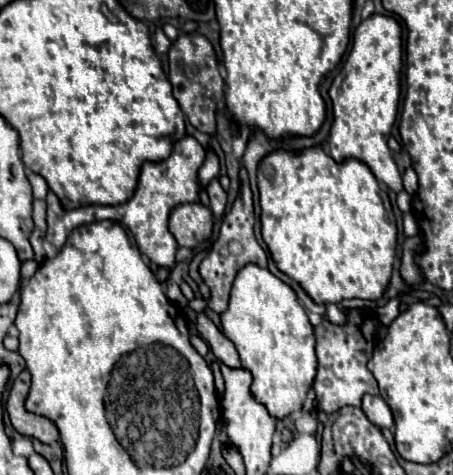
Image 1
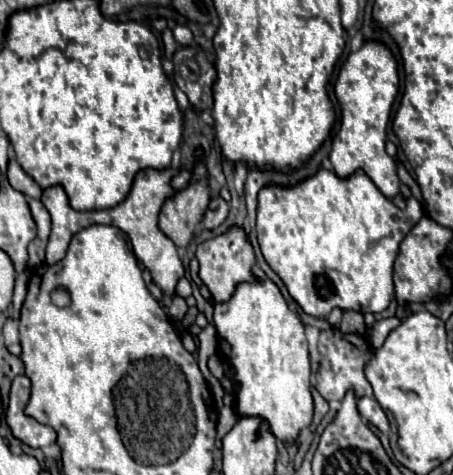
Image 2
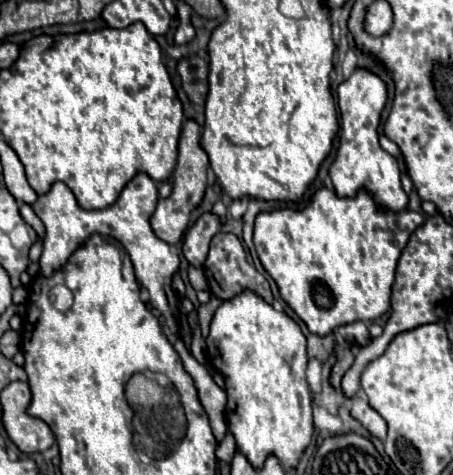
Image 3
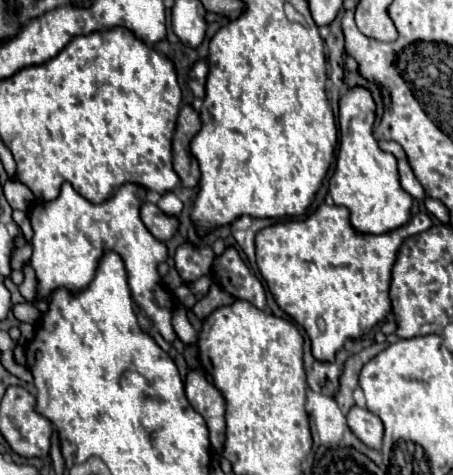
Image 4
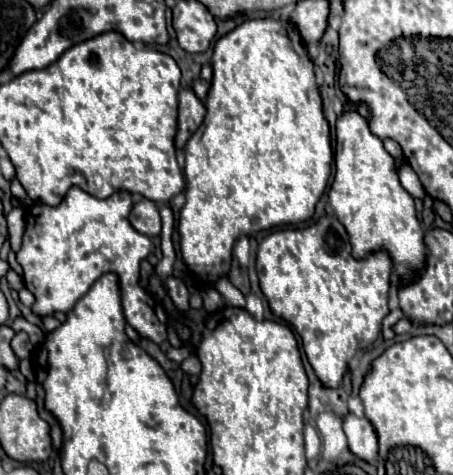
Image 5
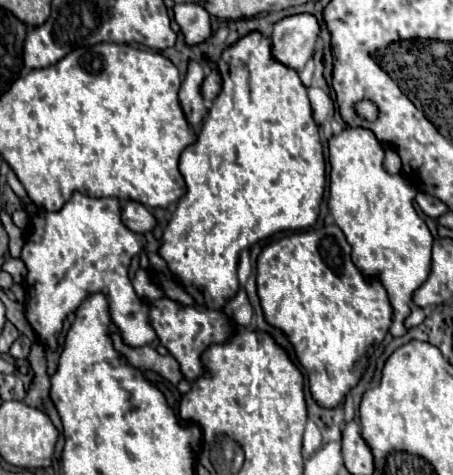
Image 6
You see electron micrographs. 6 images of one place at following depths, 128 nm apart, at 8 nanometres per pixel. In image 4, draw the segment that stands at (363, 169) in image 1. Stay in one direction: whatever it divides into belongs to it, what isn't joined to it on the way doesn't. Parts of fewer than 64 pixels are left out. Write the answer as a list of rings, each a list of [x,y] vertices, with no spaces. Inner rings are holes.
[[[322,204],[306,220],[290,220],[290,222],[260,230],[256,236],[256,264],[276,304],[292,320],[304,326],[312,342],[312,356],[320,362],[332,362],[336,352],[342,350],[348,340],[358,340],[360,336],[370,332],[380,320],[386,318],[386,314],[390,312],[388,288],[390,288],[392,266],[396,260],[396,250],[406,236],[424,232],[431,226],[432,220],[428,222],[428,214],[420,212],[400,230],[380,234],[380,236],[360,234],[360,232],[354,232],[354,228],[350,226],[348,210],[344,206]]]

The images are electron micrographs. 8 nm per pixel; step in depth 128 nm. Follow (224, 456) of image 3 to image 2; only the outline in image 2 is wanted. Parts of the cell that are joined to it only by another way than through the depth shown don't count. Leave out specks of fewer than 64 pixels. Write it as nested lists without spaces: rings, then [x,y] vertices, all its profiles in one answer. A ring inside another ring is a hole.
[[[223,406],[219,409],[218,417],[215,444],[220,449],[222,447],[222,438],[232,429],[237,416],[232,407]]]

